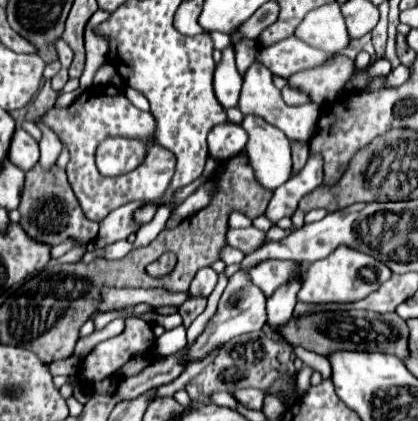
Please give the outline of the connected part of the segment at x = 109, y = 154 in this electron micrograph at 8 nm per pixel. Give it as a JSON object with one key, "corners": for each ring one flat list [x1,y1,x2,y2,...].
{"corners":[[108,138,96,150,96,166,102,176,120,176,132,172,146,158,146,142,128,138]]}

